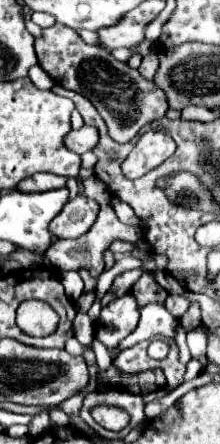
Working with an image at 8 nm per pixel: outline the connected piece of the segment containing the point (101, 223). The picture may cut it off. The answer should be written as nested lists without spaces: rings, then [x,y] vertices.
[[[90,176],[86,180],[82,180],[84,184],[84,194],[92,196],[92,200],[96,200],[100,204],[100,216],[96,218],[96,224],[80,238],[76,240],[58,240],[52,244],[52,248],[44,254],[46,266],[50,266],[52,270],[80,270],[80,268],[88,268],[92,274],[100,274],[104,268],[104,258],[102,252],[110,246],[110,242],[114,240],[126,240],[136,244],[142,238],[142,228],[140,226],[126,226],[118,220],[118,216],[114,214],[112,206],[110,206],[110,198],[112,194],[108,192],[108,186],[98,178],[98,176]]]

